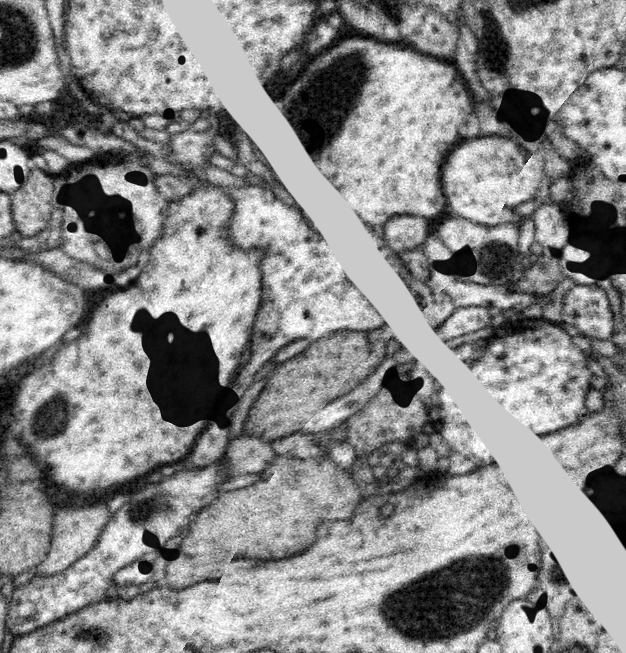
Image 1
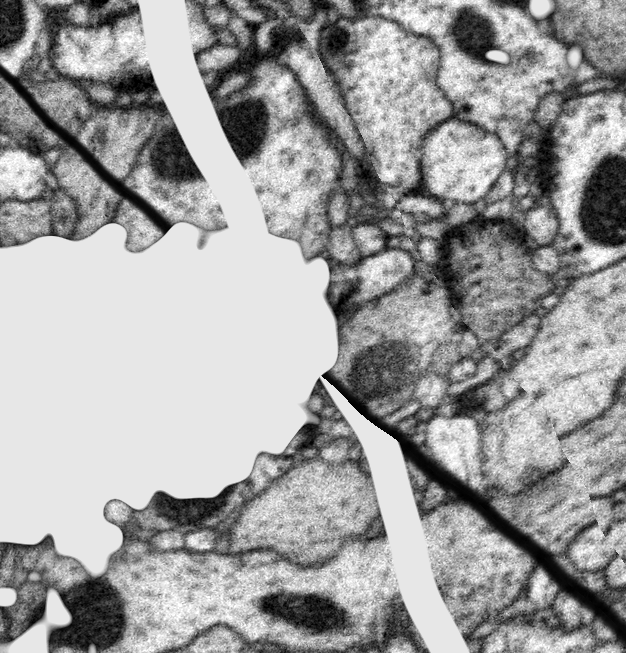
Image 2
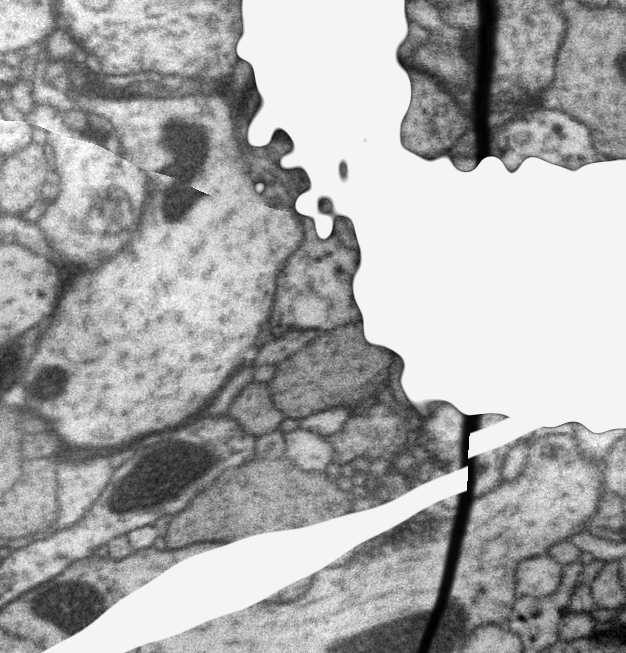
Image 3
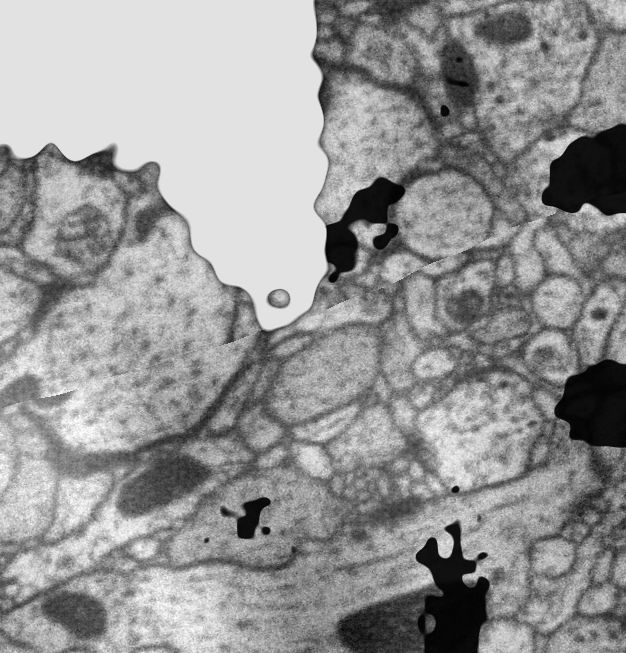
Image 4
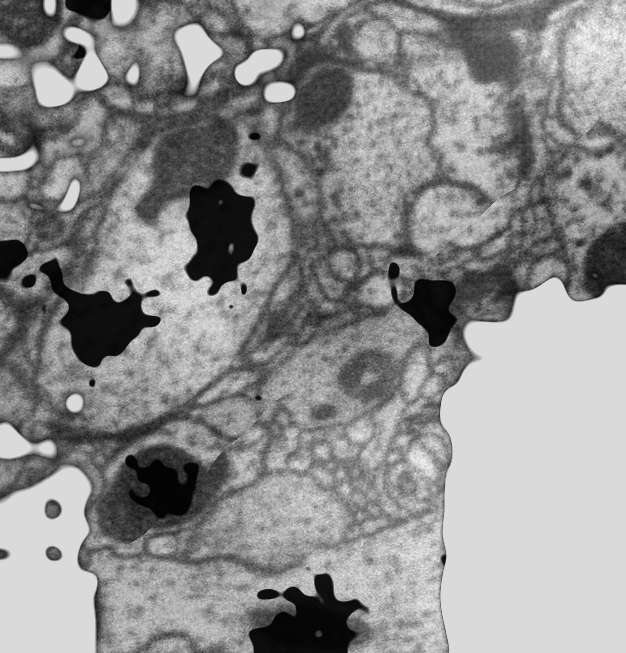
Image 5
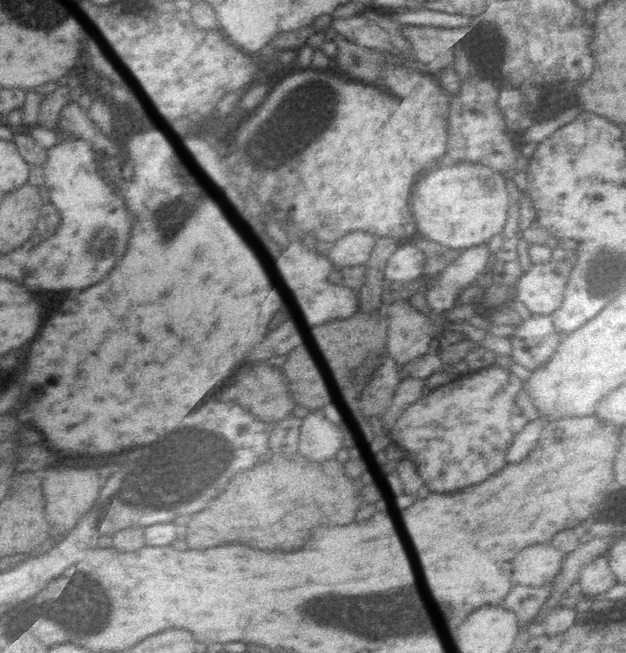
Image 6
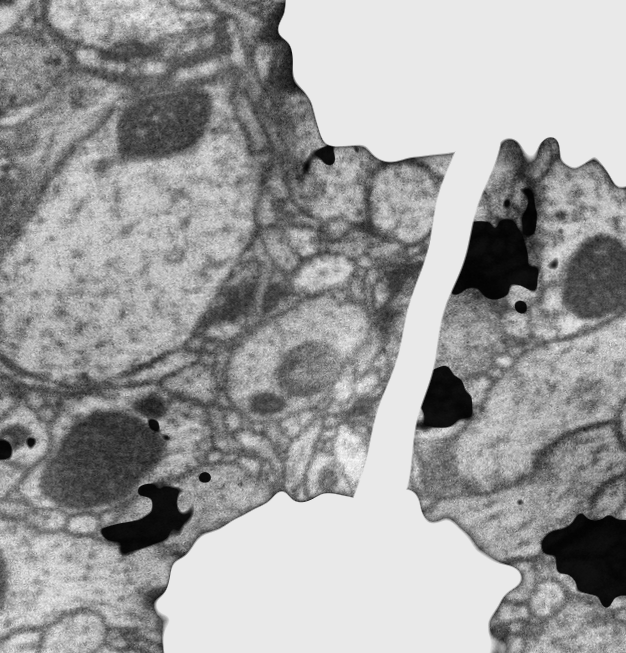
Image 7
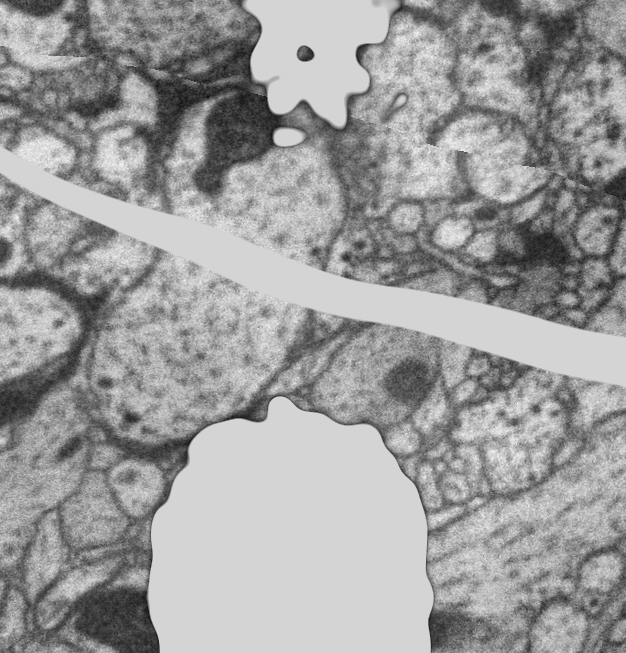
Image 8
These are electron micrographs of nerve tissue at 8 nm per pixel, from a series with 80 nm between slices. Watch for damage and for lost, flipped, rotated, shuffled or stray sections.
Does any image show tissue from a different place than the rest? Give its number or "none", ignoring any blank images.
none

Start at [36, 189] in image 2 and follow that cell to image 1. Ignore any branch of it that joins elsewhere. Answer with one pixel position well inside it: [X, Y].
[0, 169]

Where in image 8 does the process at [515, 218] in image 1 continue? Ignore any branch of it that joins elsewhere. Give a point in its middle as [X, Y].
[454, 232]

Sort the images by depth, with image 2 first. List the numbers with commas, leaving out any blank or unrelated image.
2, 7, 5, 8, 6, 3, 4, 1

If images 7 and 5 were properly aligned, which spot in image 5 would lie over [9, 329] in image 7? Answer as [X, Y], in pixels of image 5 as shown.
[65, 371]

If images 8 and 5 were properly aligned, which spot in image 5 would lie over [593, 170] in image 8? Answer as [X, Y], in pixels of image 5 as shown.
[580, 235]

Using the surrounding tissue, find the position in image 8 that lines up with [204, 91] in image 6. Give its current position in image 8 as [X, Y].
[234, 33]

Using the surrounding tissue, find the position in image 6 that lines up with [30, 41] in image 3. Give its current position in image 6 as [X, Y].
[55, 79]

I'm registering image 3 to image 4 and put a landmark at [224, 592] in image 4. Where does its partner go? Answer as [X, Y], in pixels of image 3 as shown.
[240, 630]

